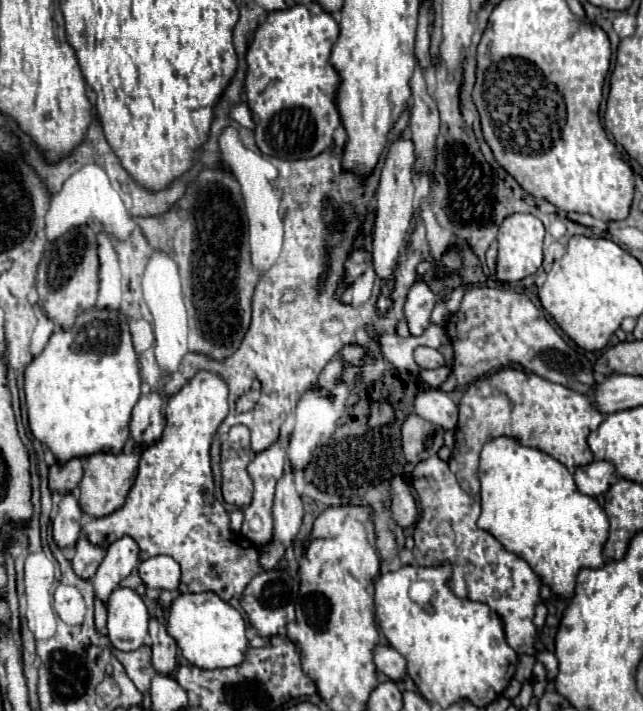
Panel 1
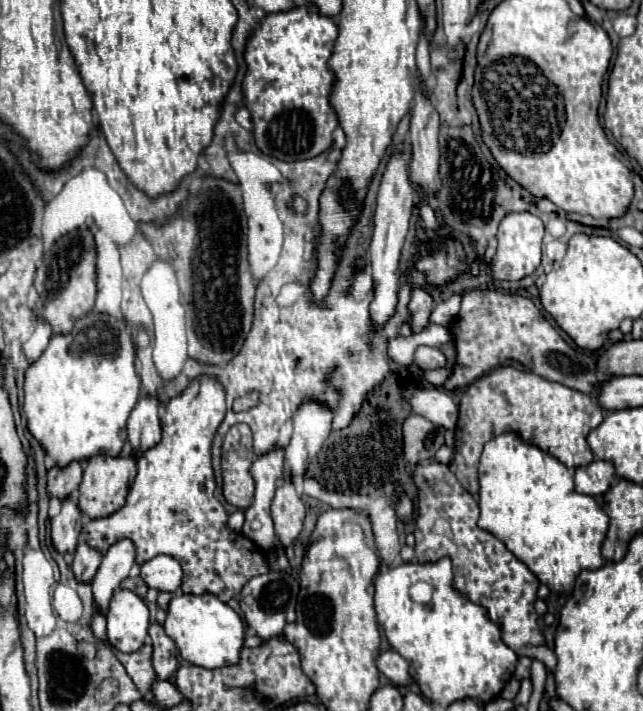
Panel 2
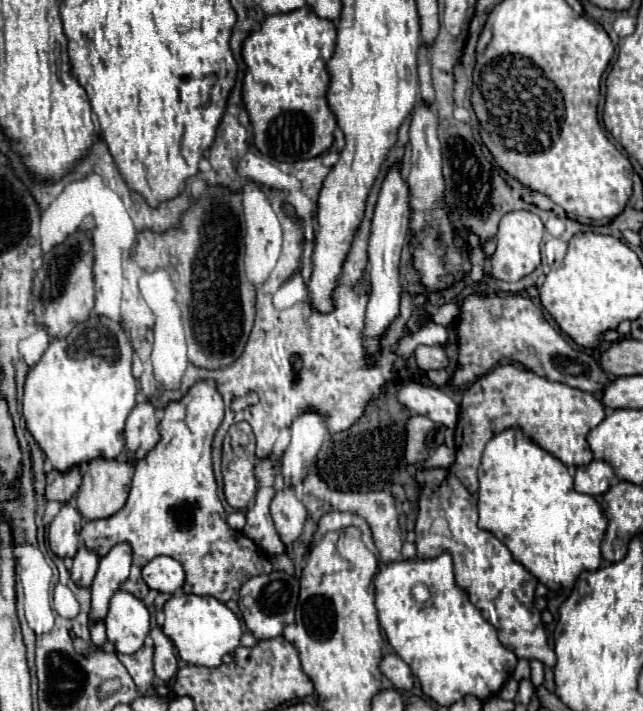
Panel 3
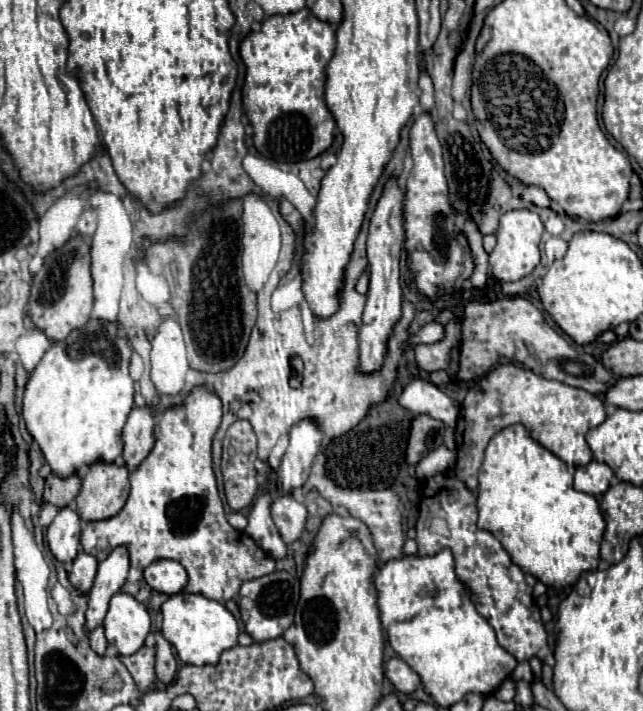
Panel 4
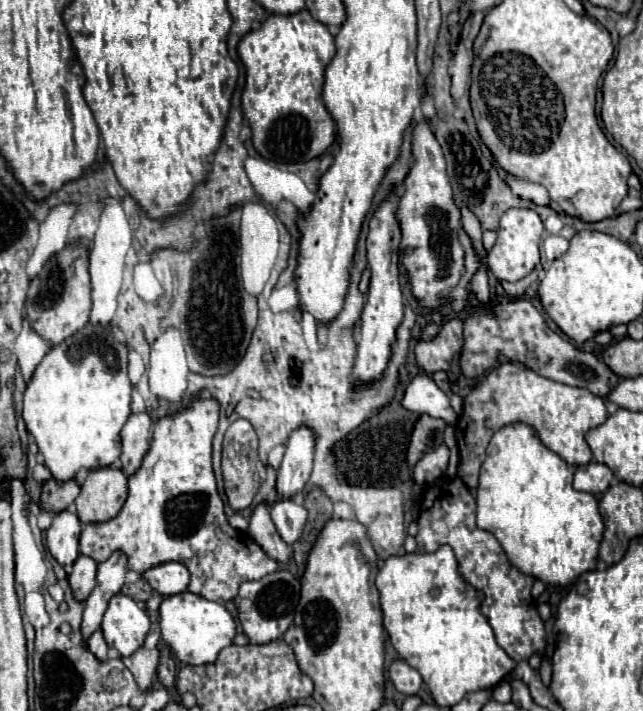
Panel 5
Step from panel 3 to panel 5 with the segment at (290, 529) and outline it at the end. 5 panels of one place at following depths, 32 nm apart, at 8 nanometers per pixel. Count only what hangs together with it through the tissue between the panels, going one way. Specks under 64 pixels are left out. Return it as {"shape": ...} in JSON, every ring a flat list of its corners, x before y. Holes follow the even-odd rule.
{"shape":[[292,498,284,500,276,500,272,504,272,522,276,524,278,528,278,534,282,536,282,540,290,546,294,544,300,536,302,536,302,530,304,530,304,524,306,524,306,508,296,504]]}

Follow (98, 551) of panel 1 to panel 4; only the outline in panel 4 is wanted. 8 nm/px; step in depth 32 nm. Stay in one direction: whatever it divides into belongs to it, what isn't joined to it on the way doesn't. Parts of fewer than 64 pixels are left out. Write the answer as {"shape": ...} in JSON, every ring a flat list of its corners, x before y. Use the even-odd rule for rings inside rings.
{"shape":[[80,550,74,564,72,564,72,572,70,572,70,582,74,584,74,588,78,588,80,592,88,592,92,588,96,568,98,568,96,556]]}

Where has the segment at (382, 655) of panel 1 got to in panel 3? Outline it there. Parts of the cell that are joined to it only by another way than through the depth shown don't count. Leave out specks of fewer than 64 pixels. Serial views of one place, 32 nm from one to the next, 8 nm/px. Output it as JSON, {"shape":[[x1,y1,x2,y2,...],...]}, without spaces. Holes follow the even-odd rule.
{"shape":[[398,654,382,656,380,670,394,684,394,688,398,688,398,690,410,690,416,682,416,678,410,672,410,666]]}

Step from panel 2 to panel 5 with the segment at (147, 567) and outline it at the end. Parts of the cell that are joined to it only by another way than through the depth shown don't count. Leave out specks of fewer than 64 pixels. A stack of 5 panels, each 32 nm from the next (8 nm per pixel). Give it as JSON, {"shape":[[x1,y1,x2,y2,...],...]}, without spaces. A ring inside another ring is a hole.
{"shape":[[164,562,144,572,146,582,160,594,172,596,186,590,190,582,190,574,184,564,180,562]]}

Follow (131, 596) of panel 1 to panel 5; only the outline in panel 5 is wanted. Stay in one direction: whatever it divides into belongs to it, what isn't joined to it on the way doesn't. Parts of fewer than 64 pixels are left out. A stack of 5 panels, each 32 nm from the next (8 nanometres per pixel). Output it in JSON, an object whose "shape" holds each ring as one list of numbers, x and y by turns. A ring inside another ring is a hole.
{"shape":[[126,594,112,596,102,620,102,632,108,646,114,646,120,656,134,654,150,630,150,618,144,604]]}

